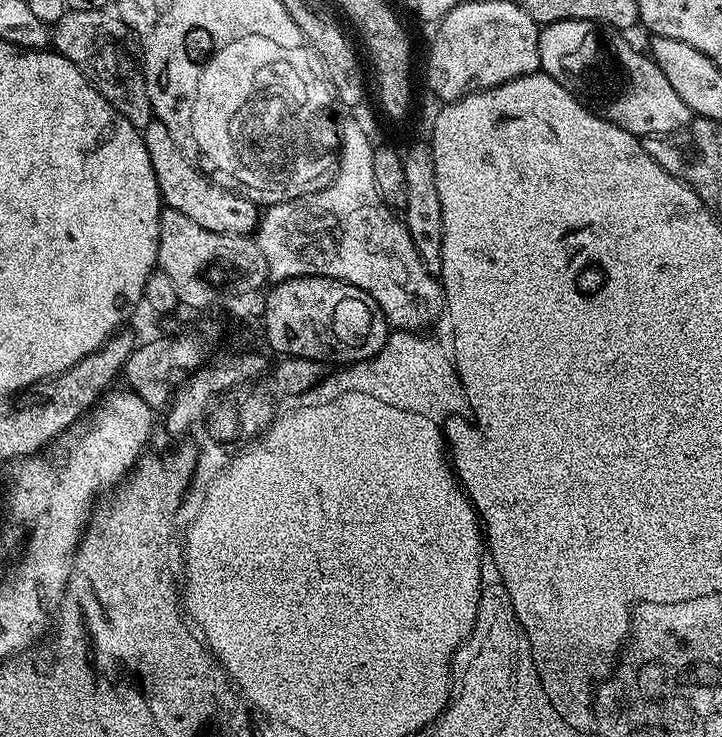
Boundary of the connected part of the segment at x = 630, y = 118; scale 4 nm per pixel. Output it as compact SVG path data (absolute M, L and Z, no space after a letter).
M594 20L545 24L538 36L536 59L540 62L540 71L554 78L554 82L561 84L591 112L618 122L632 136L664 138L679 128L687 128L694 113L678 98L651 55L644 53L643 56L624 36L627 35L616 30L601 30Z

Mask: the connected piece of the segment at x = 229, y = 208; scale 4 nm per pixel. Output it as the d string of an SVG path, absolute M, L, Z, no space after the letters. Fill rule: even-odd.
M153 118L142 130L146 142L146 154L150 154L150 166L154 166L154 178L158 182L160 199L165 205L178 214L186 214L186 218L198 222L198 226L206 226L206 230L214 230L218 234L255 233L258 223L258 205L237 192L226 190L211 175L205 174L170 138L170 130L162 126L162 122Z

